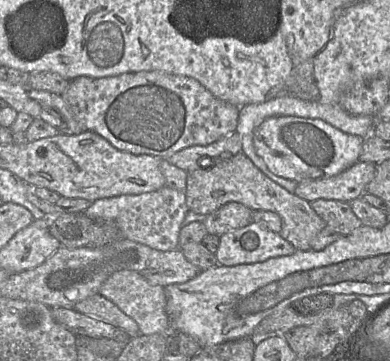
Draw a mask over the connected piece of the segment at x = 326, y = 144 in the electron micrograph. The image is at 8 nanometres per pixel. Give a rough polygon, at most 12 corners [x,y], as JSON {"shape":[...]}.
{"shape":[[267,118],[254,148],[297,183],[359,161],[364,139],[321,119]]}

